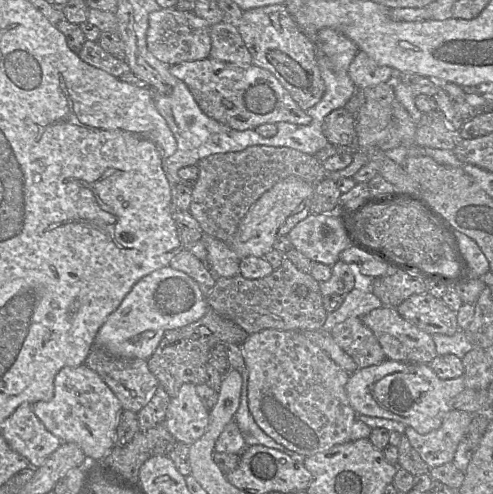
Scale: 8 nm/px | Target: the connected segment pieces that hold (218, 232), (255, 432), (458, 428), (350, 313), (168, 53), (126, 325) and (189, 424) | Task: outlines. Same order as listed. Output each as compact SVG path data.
M264 145L249 146L239 152L217 153L198 161L198 179L192 188L192 201L189 212L198 221L202 231L225 243L230 243L238 230L240 221L251 206L263 193L272 188L279 181L296 176L301 180L316 186L328 177L328 172L314 155L308 155L287 147L272 147Z
M246 366L241 369L241 377L242 386L240 404L234 415L234 421L237 423L246 445L263 445L269 448L274 448L285 453L294 461L303 463L305 456L291 451L277 443L256 424L248 407L248 370Z
M452 408L437 429L420 434L411 426L405 426L404 434L426 464L436 467L453 460L460 440L467 436L472 415Z
M368 284L357 285L344 296L343 303L336 311L327 313L322 330L331 332L339 323L350 317L363 317L372 310L383 307L381 300L368 290Z
M161 8L149 15L147 30L147 47L160 61L169 65L186 61L202 60L210 57L211 25L193 12L180 11L174 8Z
M165 266L144 276L132 287L98 330L94 345L117 358L147 360L156 350L166 330L195 322L209 309L206 297L193 278Z
M184 383L177 396L171 398L163 424L177 442L191 445L205 433L209 411L198 396L195 385Z

